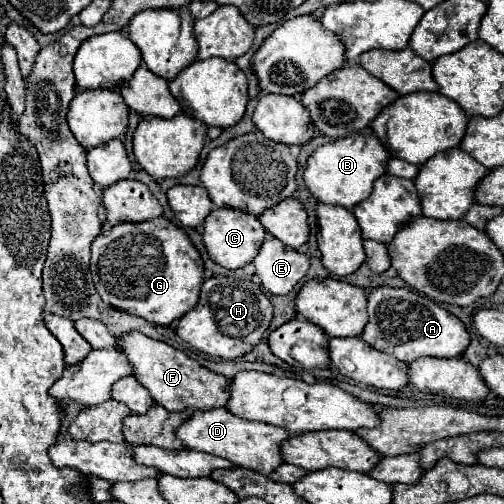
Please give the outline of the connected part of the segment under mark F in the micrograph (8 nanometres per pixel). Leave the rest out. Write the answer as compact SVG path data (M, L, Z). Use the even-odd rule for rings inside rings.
M130 332L128 336L118 338L120 350L128 356L130 364L136 368L134 376L136 380L150 390L154 402L158 406L164 406L170 412L182 412L186 408L194 410L212 410L226 406L230 400L230 380L226 376L220 376L216 372L210 372L208 368L200 366L196 360L188 358L180 350L144 336L142 332Z

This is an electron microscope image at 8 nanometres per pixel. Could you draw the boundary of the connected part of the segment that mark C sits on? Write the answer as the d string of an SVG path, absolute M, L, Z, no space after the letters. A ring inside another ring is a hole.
M214 208L210 212L210 216L204 220L202 238L204 238L206 250L208 250L208 256L212 262L216 262L228 270L236 270L256 258L256 254L266 238L266 230L260 224L260 220L248 212L240 212L234 208Z

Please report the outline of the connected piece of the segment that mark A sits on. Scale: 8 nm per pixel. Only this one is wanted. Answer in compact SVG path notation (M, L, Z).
M374 288L368 294L368 316L370 320L362 332L362 340L366 340L376 350L396 356L406 364L422 356L460 358L470 344L470 334L460 318L410 288Z

